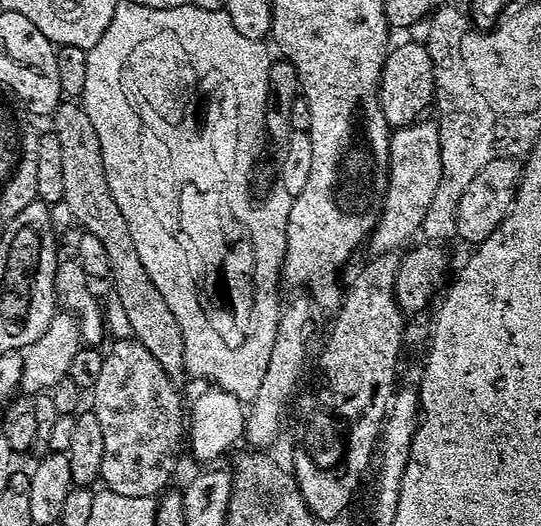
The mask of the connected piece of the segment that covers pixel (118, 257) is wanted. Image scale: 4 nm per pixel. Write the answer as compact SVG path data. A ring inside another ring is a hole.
M63 102L58 105L57 110L52 114L52 130L56 138L60 138L64 161L64 198L62 203L68 206L73 223L79 224L79 229L96 234L96 238L104 245L108 253L110 266L109 283L114 283L114 292L118 295L118 304L126 315L126 324L131 328L133 339L139 340L164 366L164 374L168 374L171 380L181 381L181 376L187 375L186 359L184 358L184 334L180 330L180 322L176 322L176 314L168 310L168 302L164 302L164 294L156 290L156 282L144 270L144 262L140 262L140 253L136 250L136 242L132 238L132 230L124 214L120 214L120 206L116 206L116 198L112 198L112 190L108 190L108 174L104 174L104 158L100 154L100 137L96 134L96 126L92 126L92 118L88 118L85 108L78 102Z

